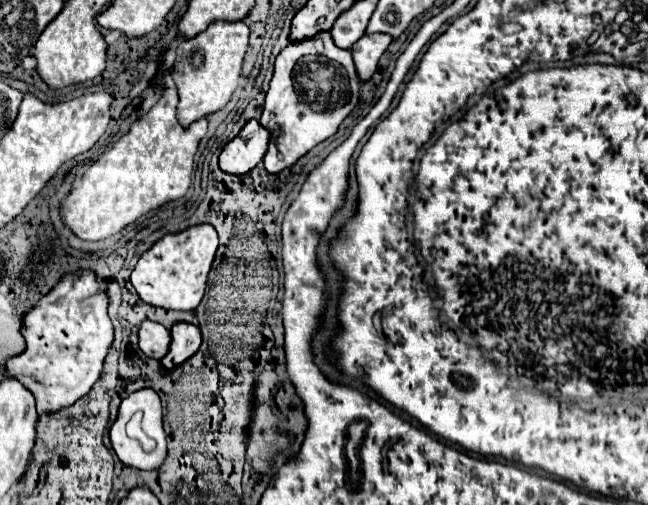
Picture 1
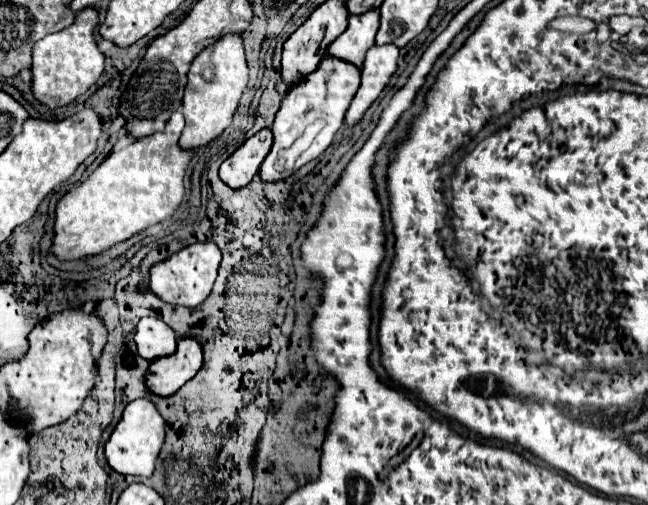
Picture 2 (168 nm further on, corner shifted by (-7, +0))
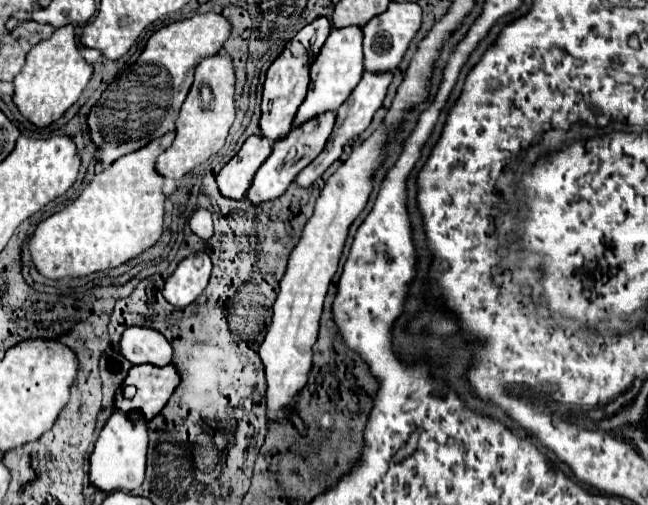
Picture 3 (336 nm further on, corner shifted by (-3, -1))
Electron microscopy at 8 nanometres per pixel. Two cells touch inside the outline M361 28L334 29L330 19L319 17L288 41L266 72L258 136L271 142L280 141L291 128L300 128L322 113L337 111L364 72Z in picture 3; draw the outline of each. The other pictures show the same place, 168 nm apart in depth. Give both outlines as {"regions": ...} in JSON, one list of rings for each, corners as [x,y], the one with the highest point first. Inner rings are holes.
{"regions":[[[[319,17],[305,25],[303,29],[288,41],[273,63],[268,67],[263,84],[261,101],[261,118],[259,119],[258,136],[266,137],[271,142],[280,141],[288,136],[293,128],[295,114],[304,101],[310,84],[310,66],[317,57],[325,40],[331,34],[330,19]]],[[[359,26],[334,29],[326,38],[317,57],[314,57],[310,66],[310,84],[304,101],[293,120],[293,128],[300,128],[301,125],[315,119],[322,113],[337,111],[337,108],[351,95],[353,89],[359,84],[364,72],[362,65],[362,32]]]]}

